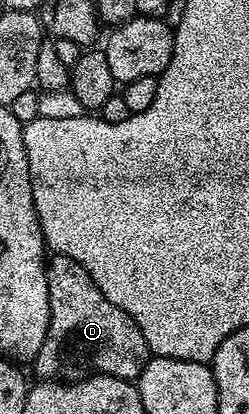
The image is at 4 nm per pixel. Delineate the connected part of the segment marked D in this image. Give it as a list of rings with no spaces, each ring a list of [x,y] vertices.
[[[51,254],[46,265],[48,281],[48,337],[40,345],[40,353],[32,361],[32,368],[42,381],[73,381],[84,373],[111,375],[137,380],[146,360],[151,358],[150,346],[140,333],[140,325],[124,313],[120,305],[112,305],[92,281],[88,269],[72,257]]]

